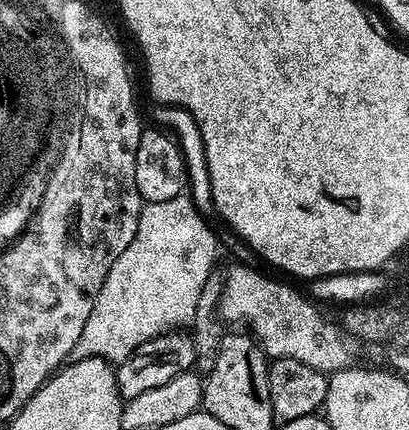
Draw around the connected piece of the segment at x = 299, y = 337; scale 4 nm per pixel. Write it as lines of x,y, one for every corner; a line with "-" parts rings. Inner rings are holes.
234,266
223,279
224,290
220,294
217,313
228,324
240,324
250,321
249,331
263,347
265,355
272,360
290,358
301,360
315,370
333,374
340,370
351,369
355,365
357,343
339,323
328,320
309,297
301,294
290,285
270,278
260,271
248,266

